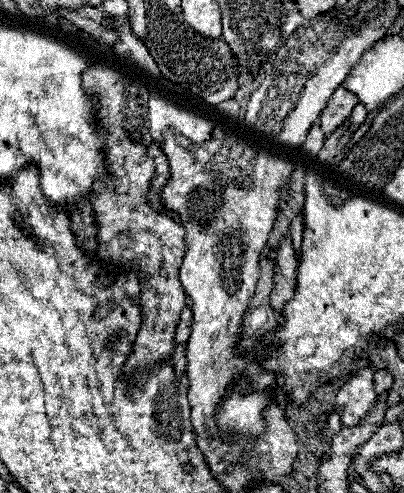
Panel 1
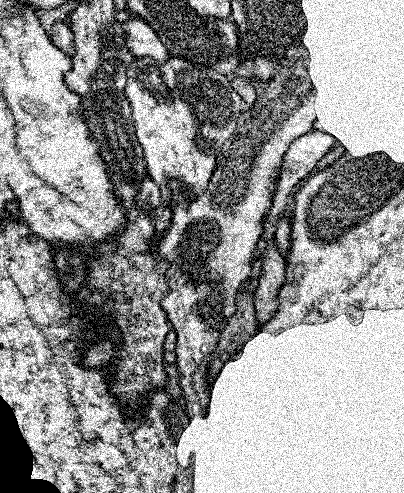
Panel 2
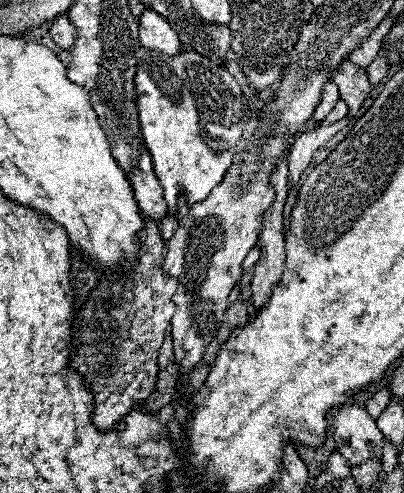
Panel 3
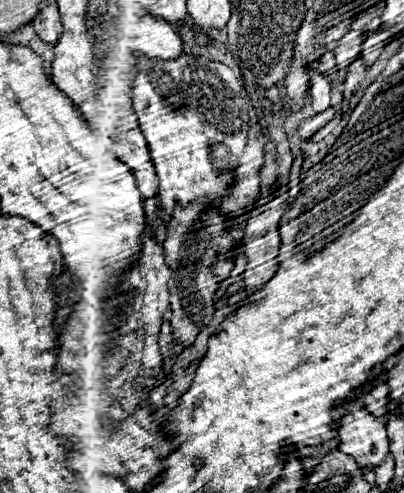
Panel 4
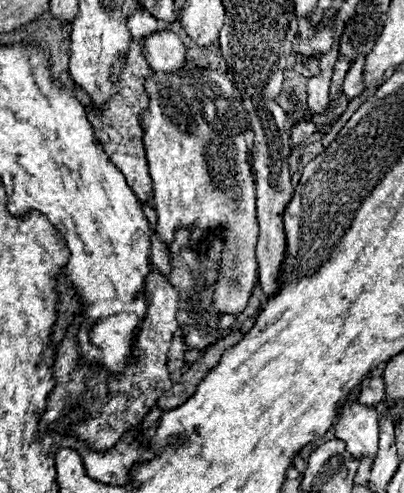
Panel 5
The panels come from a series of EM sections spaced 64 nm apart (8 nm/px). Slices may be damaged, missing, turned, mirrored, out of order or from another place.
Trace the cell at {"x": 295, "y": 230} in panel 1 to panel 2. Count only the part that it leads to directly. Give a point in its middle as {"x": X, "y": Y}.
{"x": 283, "y": 237}

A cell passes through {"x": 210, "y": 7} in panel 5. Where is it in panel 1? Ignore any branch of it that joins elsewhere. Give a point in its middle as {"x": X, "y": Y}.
{"x": 198, "y": 6}

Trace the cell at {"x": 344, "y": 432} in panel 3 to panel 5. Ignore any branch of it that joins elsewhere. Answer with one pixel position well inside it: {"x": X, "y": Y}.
{"x": 358, "y": 426}

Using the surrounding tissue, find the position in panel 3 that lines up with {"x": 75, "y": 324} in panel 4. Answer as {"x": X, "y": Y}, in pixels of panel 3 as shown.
{"x": 81, "y": 324}

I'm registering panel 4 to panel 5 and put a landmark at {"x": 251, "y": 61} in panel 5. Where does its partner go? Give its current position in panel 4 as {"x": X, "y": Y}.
{"x": 256, "y": 56}

